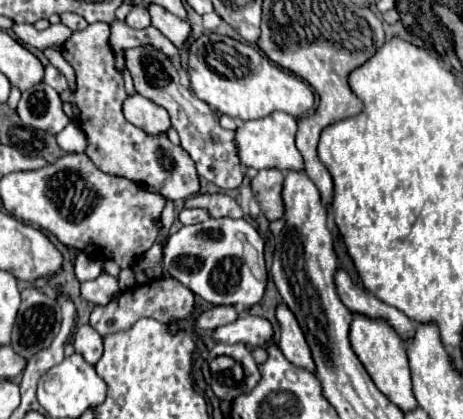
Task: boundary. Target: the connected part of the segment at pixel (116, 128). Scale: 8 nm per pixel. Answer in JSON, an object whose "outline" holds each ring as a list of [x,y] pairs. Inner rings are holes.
{"outline":[[[92,23],[82,31],[74,31],[62,45],[64,59],[76,71],[78,91],[64,91],[62,101],[76,103],[80,109],[80,129],[88,137],[86,155],[108,175],[132,179],[136,183],[148,183],[158,189],[166,199],[188,199],[200,193],[200,181],[192,159],[180,145],[172,145],[164,137],[148,137],[142,129],[126,121],[122,103],[126,101],[124,79],[114,67],[114,53],[108,49],[108,23]]]}

